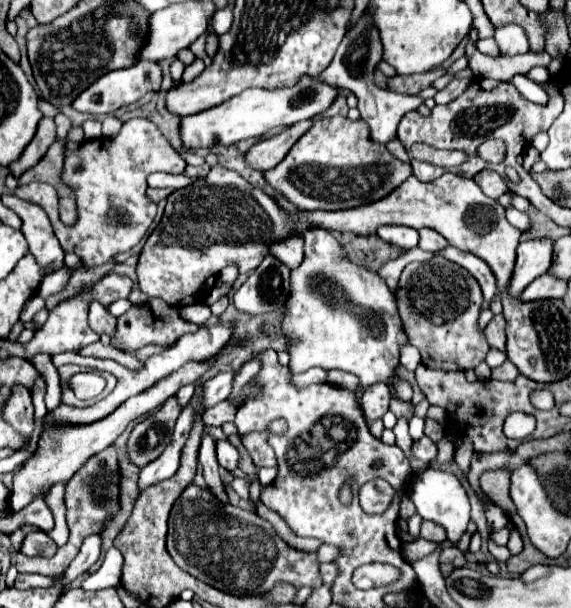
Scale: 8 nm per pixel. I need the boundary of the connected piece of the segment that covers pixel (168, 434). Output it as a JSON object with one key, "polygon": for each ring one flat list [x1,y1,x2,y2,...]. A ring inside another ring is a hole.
{"polygon":[[172,397,156,413,134,425,126,441,130,463,134,463,136,467,144,467,148,465,148,461,160,457,168,441,172,441,172,425,176,423,180,411,182,407,176,403,176,397]]}

